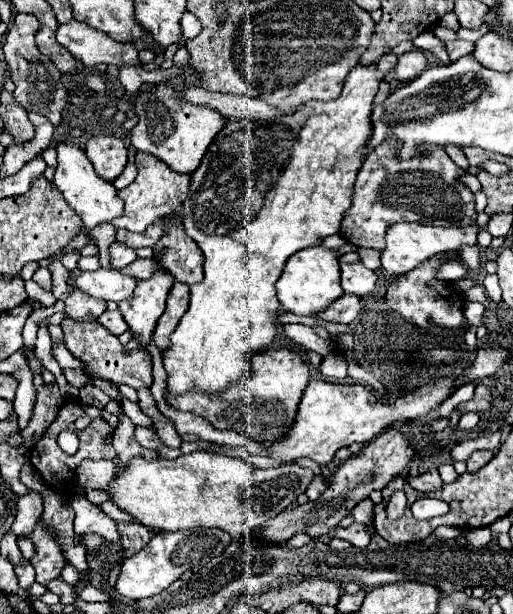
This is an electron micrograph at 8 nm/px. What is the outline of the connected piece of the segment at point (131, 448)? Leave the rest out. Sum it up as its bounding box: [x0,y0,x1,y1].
[114,416,156,470]

